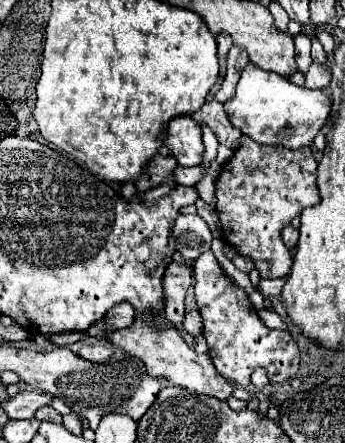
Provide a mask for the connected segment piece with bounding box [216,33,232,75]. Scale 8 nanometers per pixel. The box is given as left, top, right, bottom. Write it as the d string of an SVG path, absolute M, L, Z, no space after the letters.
M218 33L216 35L216 43L218 43L218 61L220 61L220 75L224 75L226 71L226 53L232 47L232 39L226 33Z

